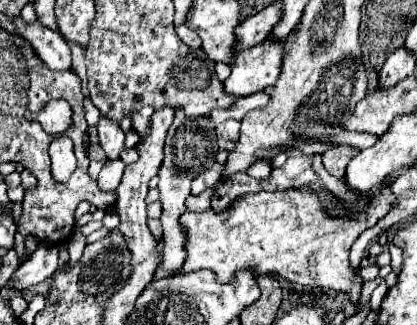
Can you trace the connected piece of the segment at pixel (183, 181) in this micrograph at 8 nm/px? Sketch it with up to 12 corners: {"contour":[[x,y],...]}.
{"contour":[[176,111],[160,177],[162,269],[186,261],[190,183],[218,153],[206,117]]}

